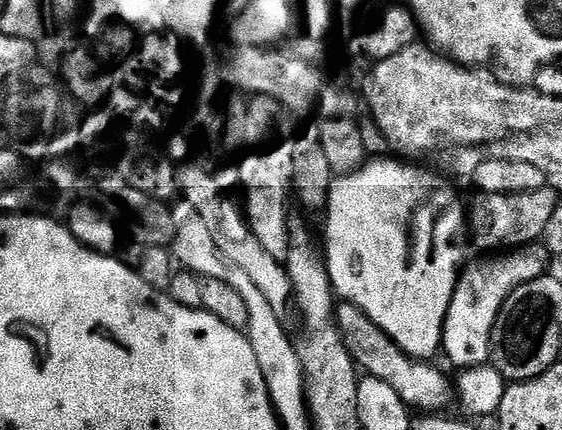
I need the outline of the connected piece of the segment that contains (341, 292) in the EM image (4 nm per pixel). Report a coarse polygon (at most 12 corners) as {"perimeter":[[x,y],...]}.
{"perimeter":[[446,175],[332,179],[332,289],[430,361],[465,264]]}

